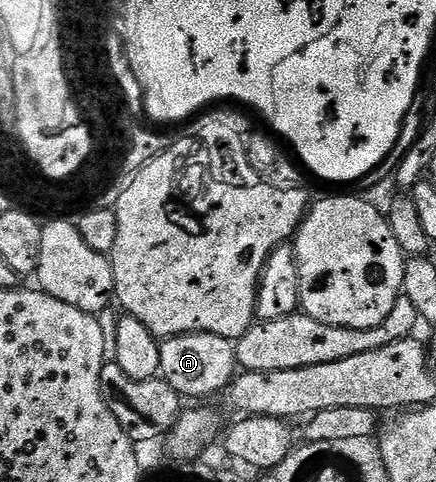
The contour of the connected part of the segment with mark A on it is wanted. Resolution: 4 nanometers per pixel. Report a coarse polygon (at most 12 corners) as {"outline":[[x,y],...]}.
{"outline":[[211,333],[160,345],[161,378],[182,397],[225,392],[235,344]]}

